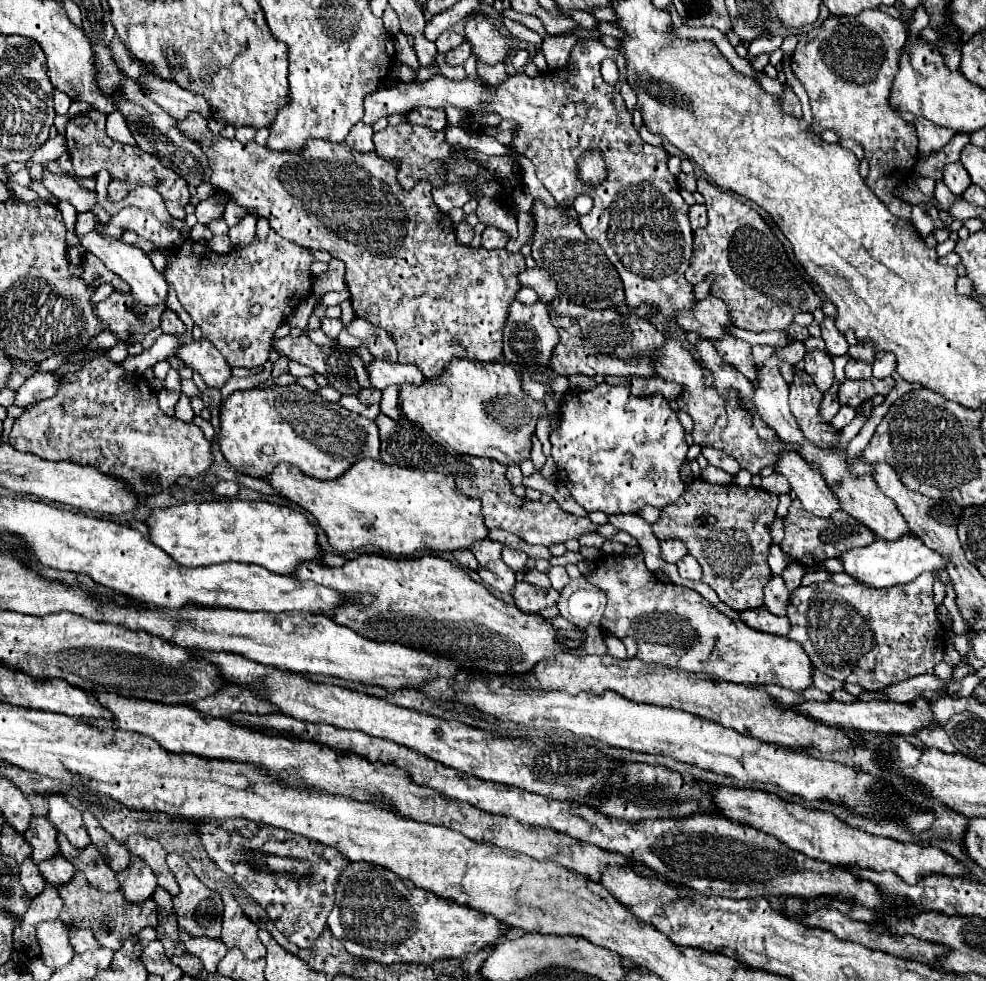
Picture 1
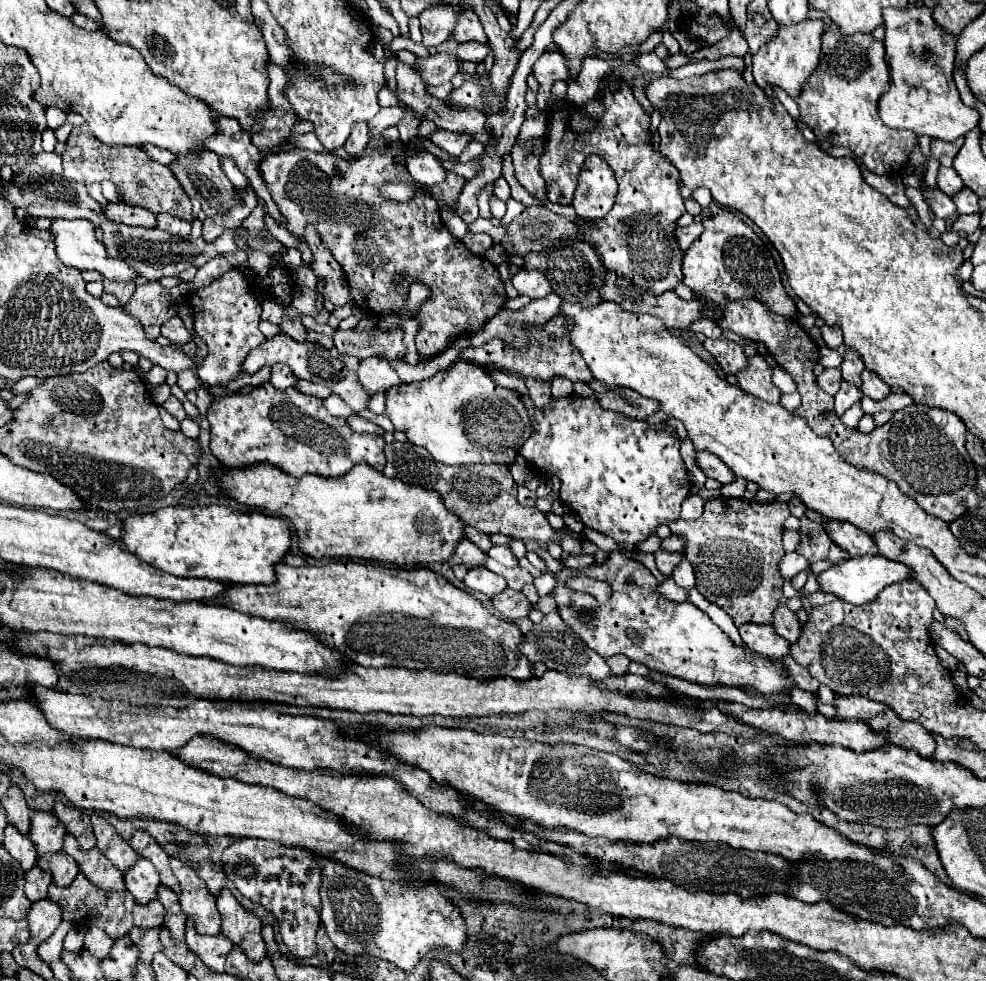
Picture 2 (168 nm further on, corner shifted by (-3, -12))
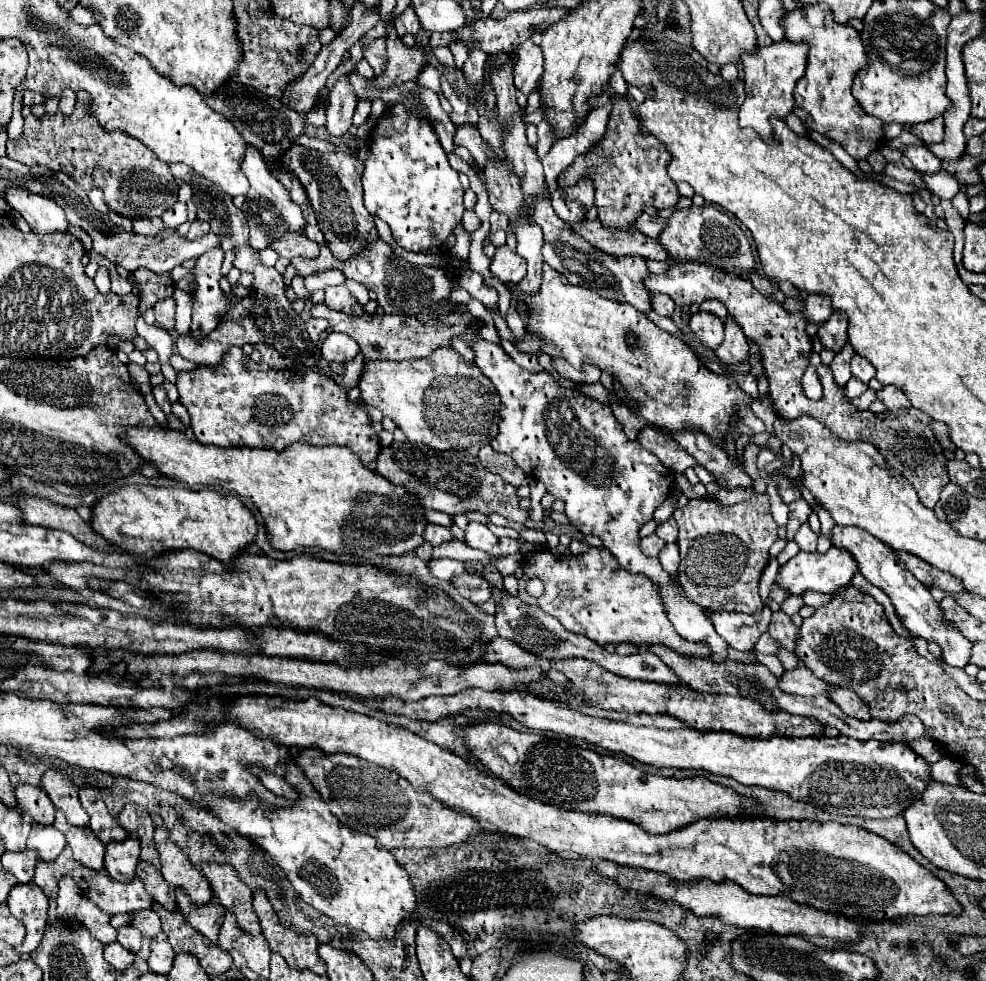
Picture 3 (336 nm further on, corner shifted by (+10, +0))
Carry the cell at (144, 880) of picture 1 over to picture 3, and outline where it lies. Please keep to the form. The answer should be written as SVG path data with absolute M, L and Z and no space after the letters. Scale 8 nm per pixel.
M128 835L122 843L108 843L104 865L110 877L114 877L120 883L130 883L136 877L136 865L138 865L138 837Z

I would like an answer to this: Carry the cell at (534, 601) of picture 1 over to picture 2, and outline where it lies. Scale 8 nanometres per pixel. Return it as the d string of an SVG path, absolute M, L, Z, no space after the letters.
M509 587L507 591L501 591L501 595L493 595L491 603L509 621L527 617L527 613L533 609L533 605L527 601L527 597L521 591L513 591Z

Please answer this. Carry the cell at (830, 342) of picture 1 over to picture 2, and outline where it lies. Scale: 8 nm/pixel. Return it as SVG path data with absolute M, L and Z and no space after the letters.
M823 325L821 335L823 335L825 345L831 347L831 349L837 349L837 347L843 345L843 333L841 333L839 325Z

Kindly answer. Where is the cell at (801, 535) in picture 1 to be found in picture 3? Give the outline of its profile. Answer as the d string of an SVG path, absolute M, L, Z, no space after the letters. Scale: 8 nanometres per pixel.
M804 523L804 525L798 529L794 541L798 543L798 547L800 547L802 551L810 551L810 553L816 551L816 533L810 529L808 523Z

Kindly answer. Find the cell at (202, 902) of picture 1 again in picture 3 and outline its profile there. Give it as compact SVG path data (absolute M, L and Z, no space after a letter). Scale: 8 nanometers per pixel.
M156 827L154 843L160 853L162 877L166 879L166 883L186 891L186 895L198 905L208 903L212 899L210 883L206 883L200 869L192 867L192 863L184 857L182 849L174 841L170 841L166 827Z

